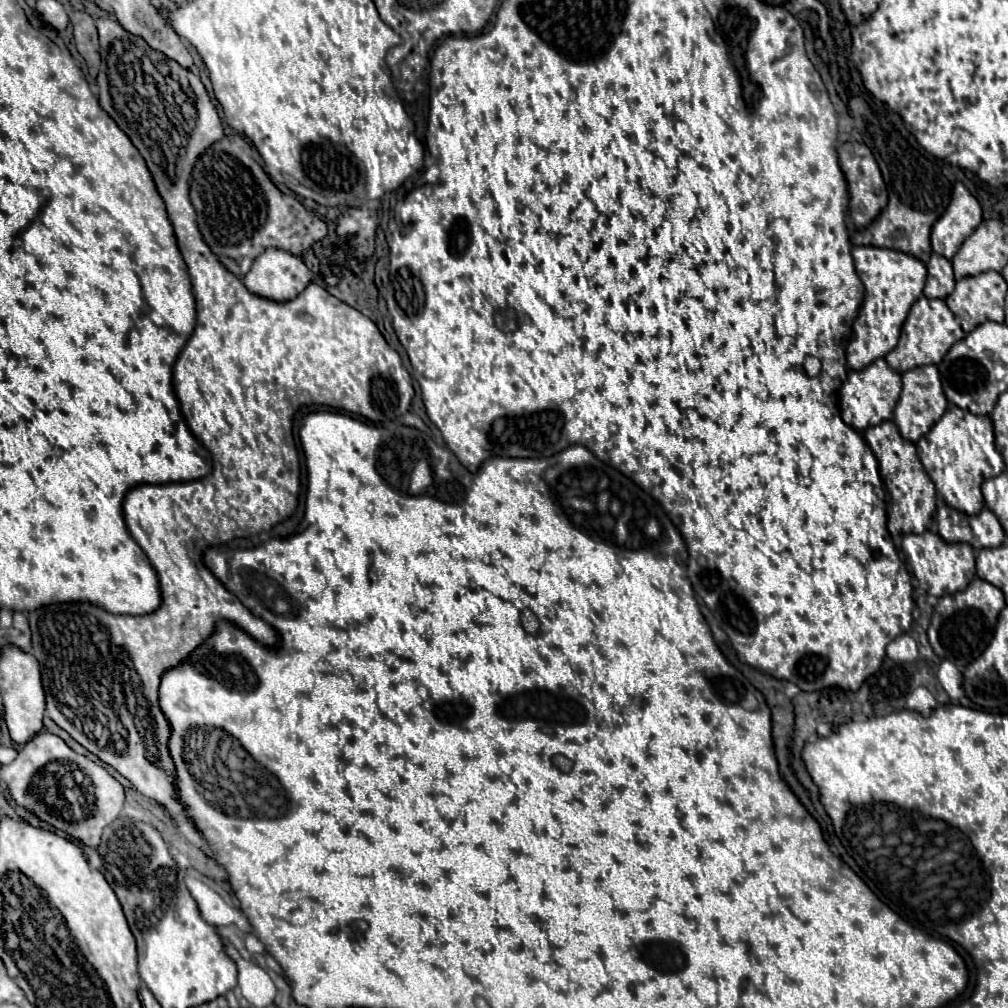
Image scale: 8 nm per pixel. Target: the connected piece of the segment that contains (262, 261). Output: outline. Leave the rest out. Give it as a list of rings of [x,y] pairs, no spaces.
[[[267,247],[251,265],[249,273],[243,275],[243,283],[245,287],[255,293],[255,295],[261,295],[261,297],[267,297],[267,299],[275,299],[275,301],[289,301],[293,299],[295,295],[299,295],[311,281],[315,281],[319,275],[311,273],[305,263],[289,253],[289,251],[281,251],[277,247]]]

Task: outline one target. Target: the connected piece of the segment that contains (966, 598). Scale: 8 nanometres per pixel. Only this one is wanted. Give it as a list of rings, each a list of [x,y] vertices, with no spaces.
[[[975,577],[965,591],[941,597],[937,607],[933,609],[933,619],[927,631],[933,651],[941,659],[955,663],[959,669],[965,669],[991,643],[1003,607],[1005,607],[1003,591],[979,577]]]

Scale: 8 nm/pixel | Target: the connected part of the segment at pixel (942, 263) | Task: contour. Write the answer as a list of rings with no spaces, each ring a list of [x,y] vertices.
[[[933,253],[931,261],[927,265],[927,271],[929,271],[927,285],[923,289],[925,297],[929,297],[929,299],[945,299],[949,293],[953,293],[953,289],[955,289],[953,267],[945,257]]]

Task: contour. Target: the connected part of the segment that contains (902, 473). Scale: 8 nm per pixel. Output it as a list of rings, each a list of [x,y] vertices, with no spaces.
[[[893,421],[879,423],[875,427],[869,427],[865,431],[865,441],[869,443],[871,451],[875,453],[879,461],[879,473],[883,479],[883,485],[887,489],[887,513],[889,509],[897,507],[897,513],[893,519],[897,519],[897,525],[901,527],[899,533],[921,533],[927,529],[931,517],[935,515],[935,487],[925,473],[917,449],[911,441],[903,439],[897,431],[897,425]]]

